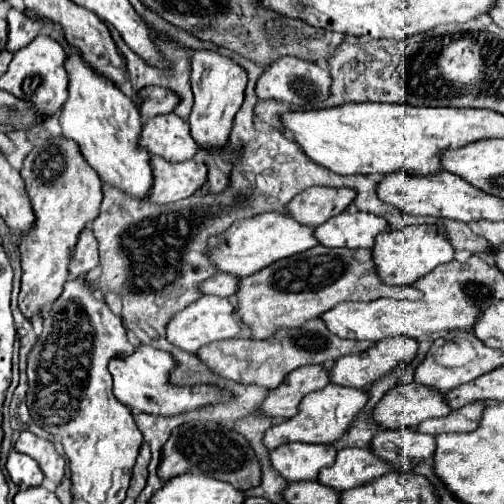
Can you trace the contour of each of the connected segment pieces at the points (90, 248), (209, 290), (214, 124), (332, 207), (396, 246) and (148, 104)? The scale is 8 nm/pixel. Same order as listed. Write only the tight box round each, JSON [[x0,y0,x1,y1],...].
[[70,228,100,278],[200,272,238,298],[190,50,246,150],[286,188,354,226],[372,226,454,286],[138,86,180,118]]

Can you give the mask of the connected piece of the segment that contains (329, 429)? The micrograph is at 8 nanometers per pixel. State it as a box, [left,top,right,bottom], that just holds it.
[262,386,368,448]

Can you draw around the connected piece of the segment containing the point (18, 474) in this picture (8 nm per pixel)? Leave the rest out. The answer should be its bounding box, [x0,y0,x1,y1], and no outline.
[6,450,42,488]

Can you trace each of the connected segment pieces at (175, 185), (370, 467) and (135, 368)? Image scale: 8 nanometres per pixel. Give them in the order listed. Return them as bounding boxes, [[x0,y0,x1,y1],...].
[[144,156,208,204],[318,448,392,492],[110,344,230,416]]

